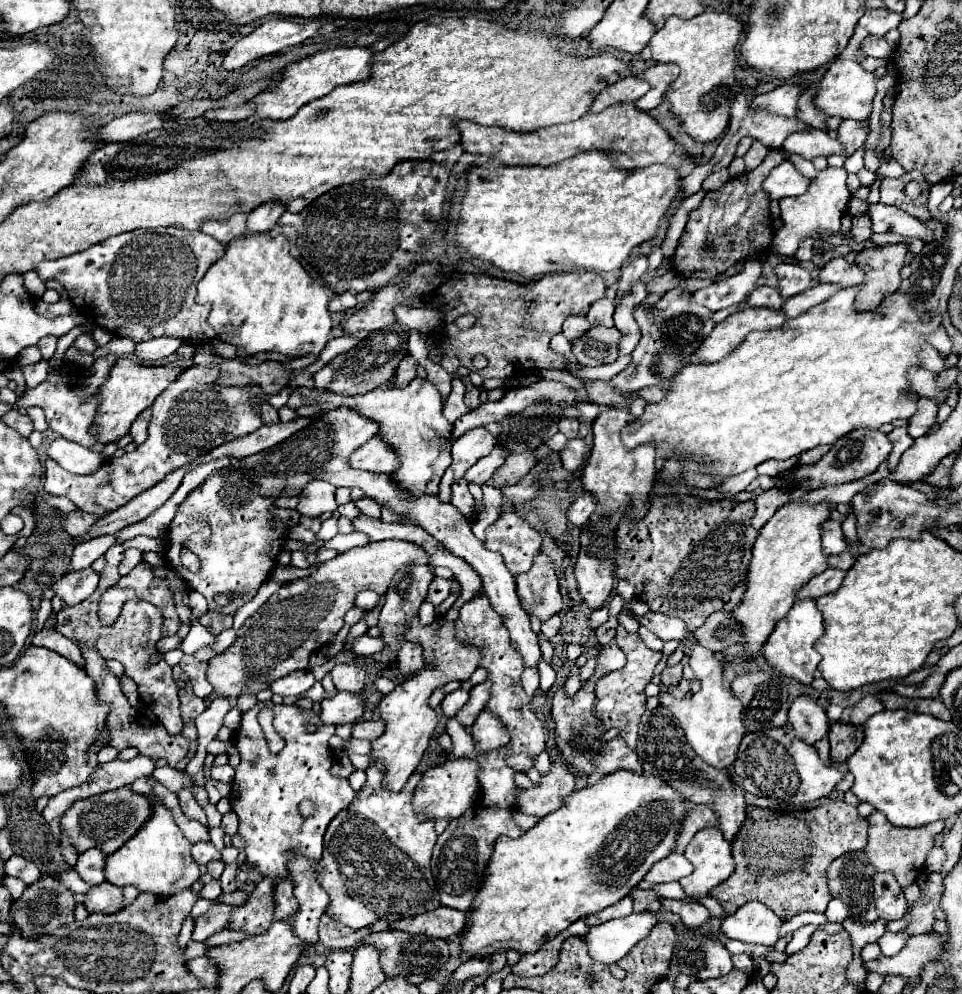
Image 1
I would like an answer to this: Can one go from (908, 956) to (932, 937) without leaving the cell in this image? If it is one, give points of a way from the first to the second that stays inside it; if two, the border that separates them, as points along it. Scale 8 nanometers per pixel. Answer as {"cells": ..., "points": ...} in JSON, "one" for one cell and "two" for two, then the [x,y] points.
{"cells":"one","points":[[923,952]]}

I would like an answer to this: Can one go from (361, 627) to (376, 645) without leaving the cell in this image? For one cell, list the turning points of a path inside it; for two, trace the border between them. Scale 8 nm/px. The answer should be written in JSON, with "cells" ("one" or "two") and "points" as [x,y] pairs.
{"cells":"two","points":[[351,651],[351,646],[349,645],[349,643],[353,639],[359,638],[360,636],[363,636],[365,633],[367,633]]}

